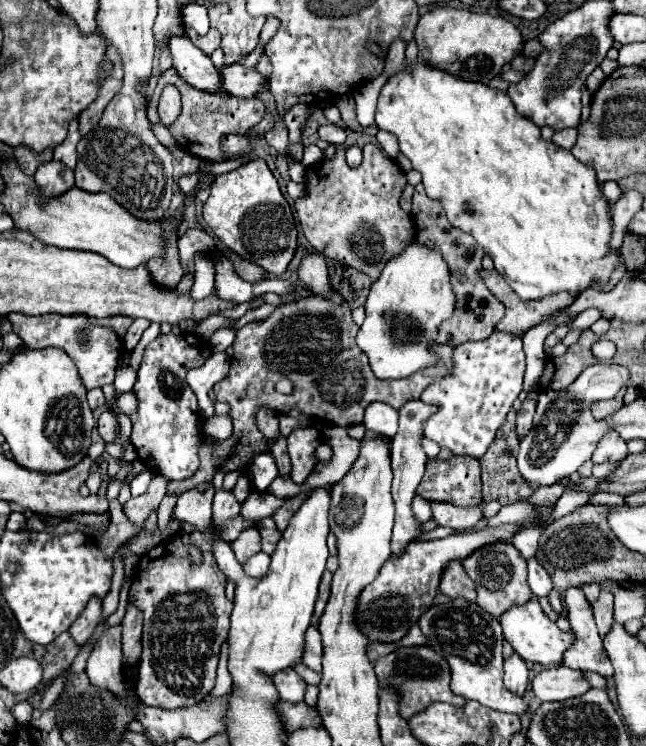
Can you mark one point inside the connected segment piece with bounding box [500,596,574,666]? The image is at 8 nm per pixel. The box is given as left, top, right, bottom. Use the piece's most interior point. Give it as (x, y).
(529, 631)

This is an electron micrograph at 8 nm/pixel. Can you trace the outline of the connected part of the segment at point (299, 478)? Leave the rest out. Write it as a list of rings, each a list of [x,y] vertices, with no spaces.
[[[306,426],[306,428],[296,428],[290,436],[288,436],[288,454],[292,460],[291,479],[296,484],[303,484],[306,478],[310,476],[312,468],[314,468],[314,450],[316,446],[320,446],[322,434],[318,434],[314,428]]]

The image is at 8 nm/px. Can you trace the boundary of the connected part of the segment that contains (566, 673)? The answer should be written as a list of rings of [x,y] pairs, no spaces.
[[[566,666],[546,668],[532,680],[532,690],[542,702],[560,702],[572,696],[582,696],[590,690],[590,684],[578,670]]]

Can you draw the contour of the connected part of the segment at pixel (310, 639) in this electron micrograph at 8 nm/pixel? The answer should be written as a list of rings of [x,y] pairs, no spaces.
[[[310,626],[304,636],[304,654],[302,664],[312,668],[314,672],[322,672],[322,640],[316,626]]]

